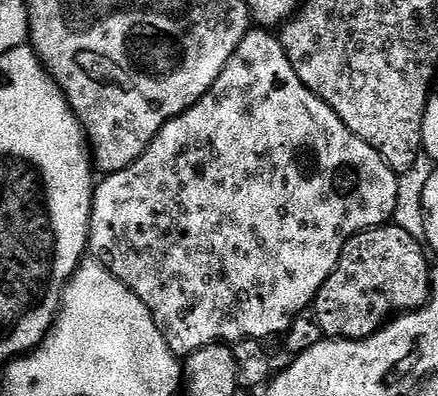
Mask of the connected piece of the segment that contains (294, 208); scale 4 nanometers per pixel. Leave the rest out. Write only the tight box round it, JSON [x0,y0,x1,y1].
[88,29,400,357]

